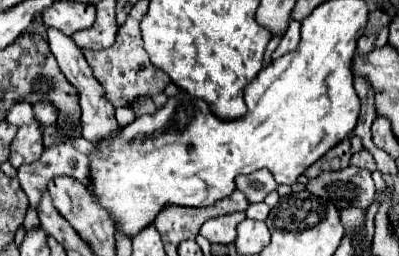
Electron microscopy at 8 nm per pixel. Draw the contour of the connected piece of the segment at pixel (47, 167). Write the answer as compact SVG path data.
M57 141L43 151L39 161L17 169L17 179L33 209L39 207L47 183L59 175L77 177L77 181L87 187L87 155L75 151L69 141Z

